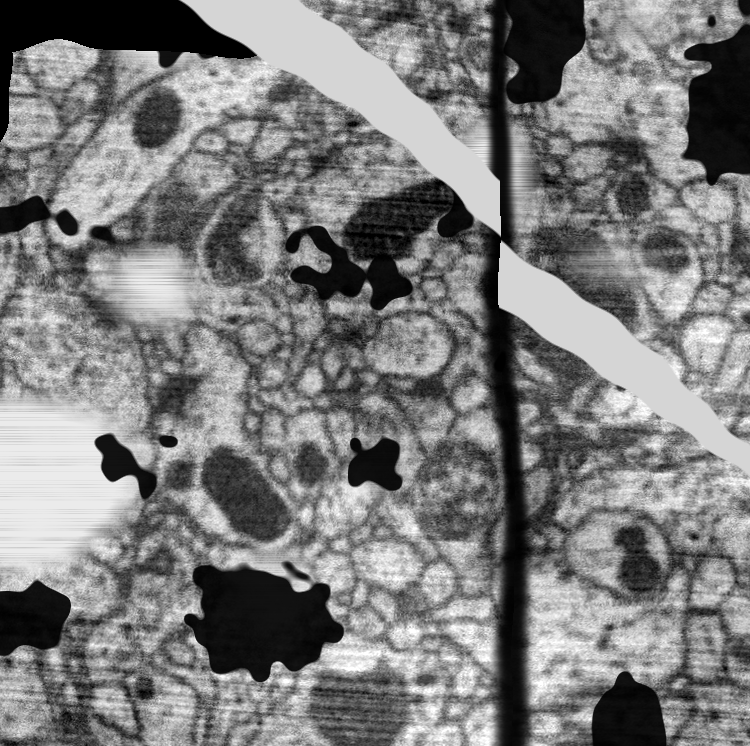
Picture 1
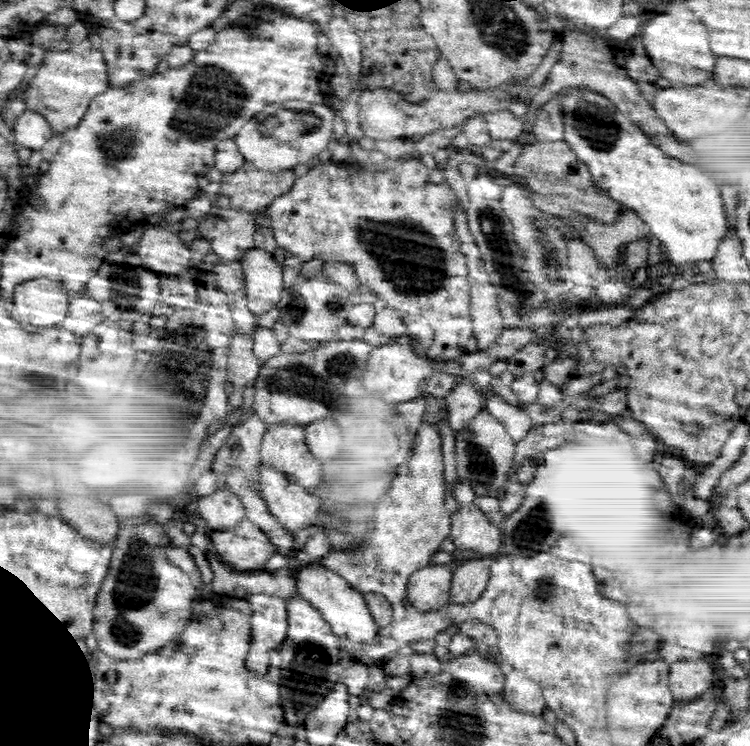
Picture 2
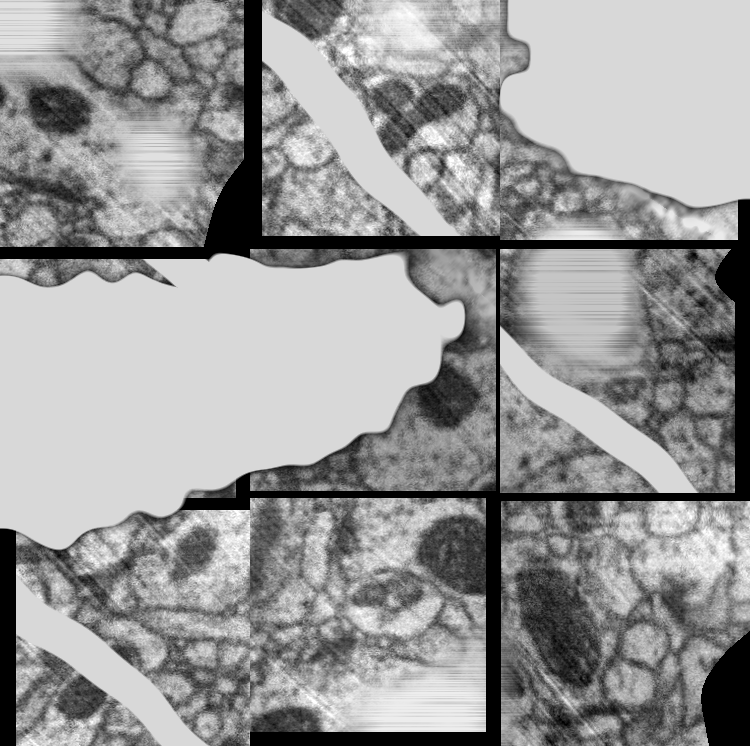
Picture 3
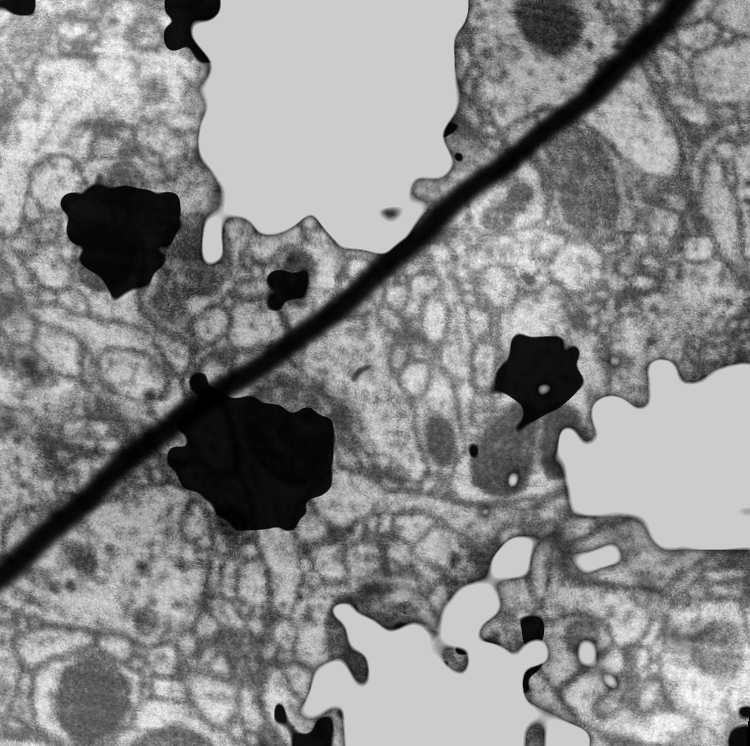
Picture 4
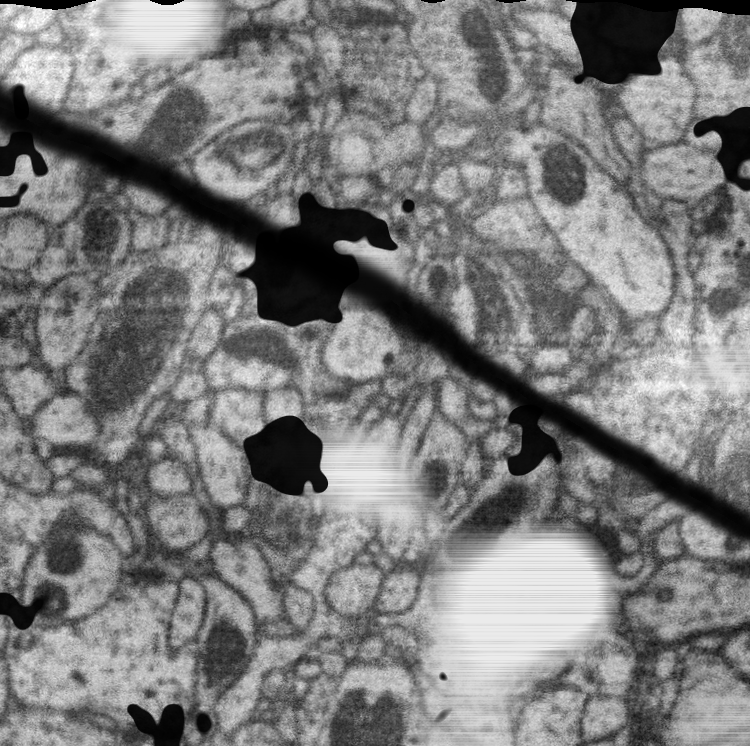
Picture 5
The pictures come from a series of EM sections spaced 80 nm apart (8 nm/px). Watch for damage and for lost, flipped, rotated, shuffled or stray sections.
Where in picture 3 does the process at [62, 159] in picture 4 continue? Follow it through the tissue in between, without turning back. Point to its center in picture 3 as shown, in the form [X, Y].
[672, 512]

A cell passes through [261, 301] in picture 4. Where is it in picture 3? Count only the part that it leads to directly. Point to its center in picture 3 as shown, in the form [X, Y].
[343, 197]

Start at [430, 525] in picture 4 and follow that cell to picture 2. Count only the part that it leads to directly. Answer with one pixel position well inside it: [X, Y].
[468, 582]

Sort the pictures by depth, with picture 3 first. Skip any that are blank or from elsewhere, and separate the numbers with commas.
3, 2, 5, 1, 4

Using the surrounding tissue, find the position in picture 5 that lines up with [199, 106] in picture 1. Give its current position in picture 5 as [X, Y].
[521, 149]

